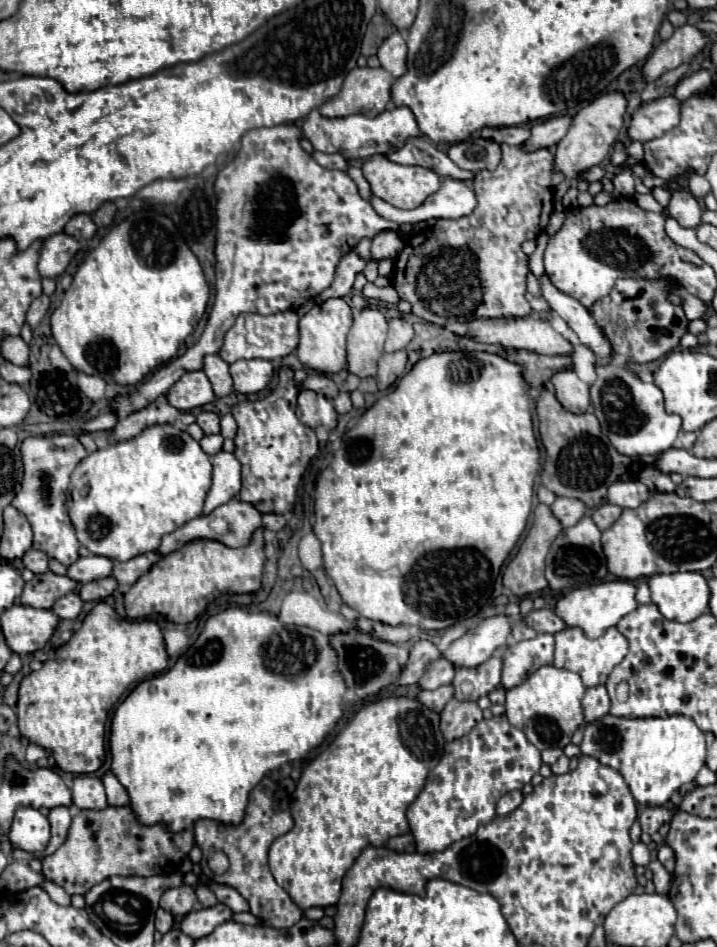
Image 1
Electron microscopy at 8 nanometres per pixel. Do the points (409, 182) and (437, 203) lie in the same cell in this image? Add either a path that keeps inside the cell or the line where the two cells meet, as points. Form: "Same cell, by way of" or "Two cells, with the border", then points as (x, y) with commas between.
Two cells, with the border (373, 195), (385, 200), (396, 208), (411, 210), (422, 206), (428, 199), (428, 196), (438, 192), (442, 178)

